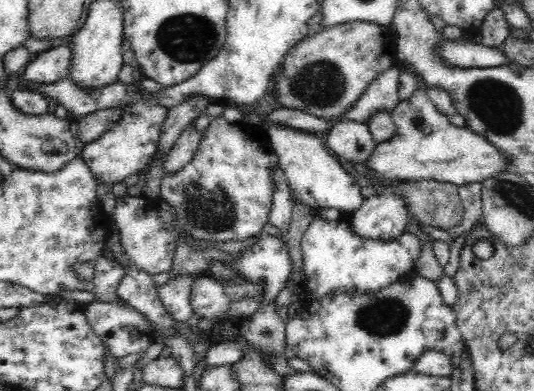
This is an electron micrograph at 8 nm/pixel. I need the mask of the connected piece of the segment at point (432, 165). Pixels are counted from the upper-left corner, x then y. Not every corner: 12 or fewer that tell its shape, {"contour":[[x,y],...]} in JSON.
{"contour":[[432,104],[393,107],[369,178],[481,183],[510,163]]}

